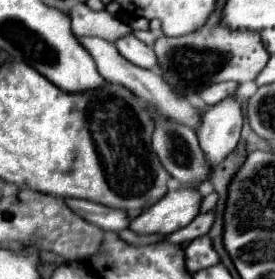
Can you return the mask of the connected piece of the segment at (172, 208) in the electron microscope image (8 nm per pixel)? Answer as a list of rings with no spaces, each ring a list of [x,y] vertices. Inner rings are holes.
[[[196,188],[170,190],[150,210],[130,222],[130,230],[136,234],[162,234],[168,236],[188,226],[200,210],[202,196]]]

